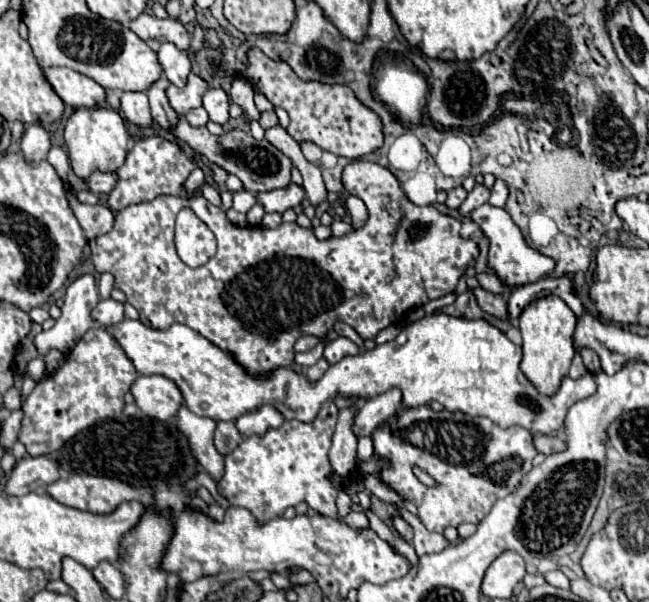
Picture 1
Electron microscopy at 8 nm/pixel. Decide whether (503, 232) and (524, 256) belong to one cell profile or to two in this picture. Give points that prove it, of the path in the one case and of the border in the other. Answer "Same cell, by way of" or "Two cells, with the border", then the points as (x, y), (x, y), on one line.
Same cell, by way of (510, 243)

